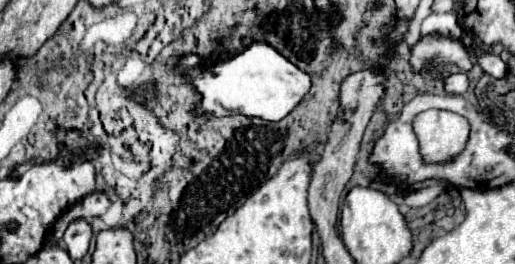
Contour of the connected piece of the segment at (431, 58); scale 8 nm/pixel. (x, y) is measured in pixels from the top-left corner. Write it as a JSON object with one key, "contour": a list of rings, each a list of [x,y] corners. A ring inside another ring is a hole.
{"contour":[[[424,36],[412,48],[410,66],[414,72],[420,72],[424,66],[431,72],[434,66],[443,64],[455,64],[464,72],[470,71],[473,67],[464,44],[450,36]]]}

